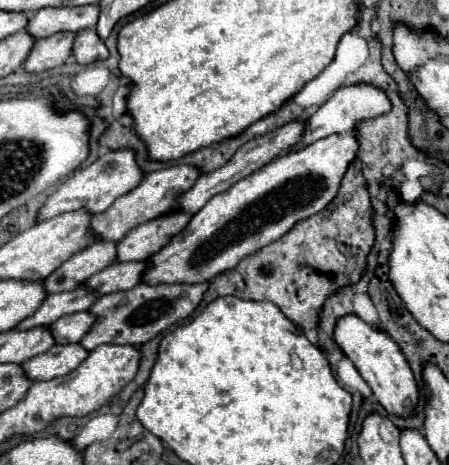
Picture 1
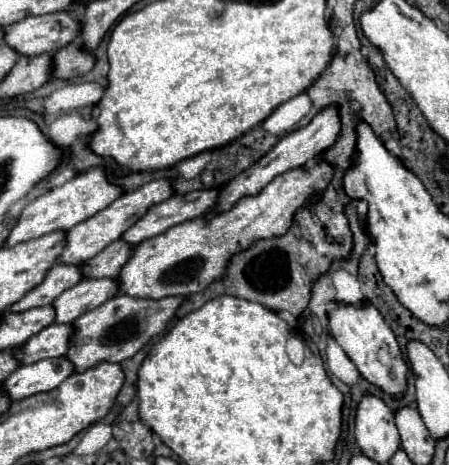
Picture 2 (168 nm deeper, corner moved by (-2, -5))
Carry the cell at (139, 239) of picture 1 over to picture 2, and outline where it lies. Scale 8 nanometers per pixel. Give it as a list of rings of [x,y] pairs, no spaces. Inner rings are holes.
[[[122,239],[114,241],[104,251],[100,251],[96,257],[86,261],[82,271],[86,277],[96,277],[96,279],[118,277],[118,273],[122,271],[122,265],[126,265],[126,261],[130,259],[130,253],[134,253],[134,245]]]

